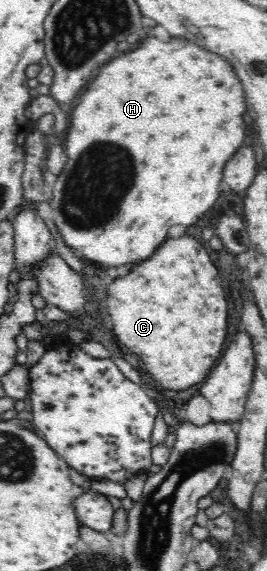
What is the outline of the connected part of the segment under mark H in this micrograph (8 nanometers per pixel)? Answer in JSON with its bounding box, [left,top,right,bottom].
[49,33,247,265]

